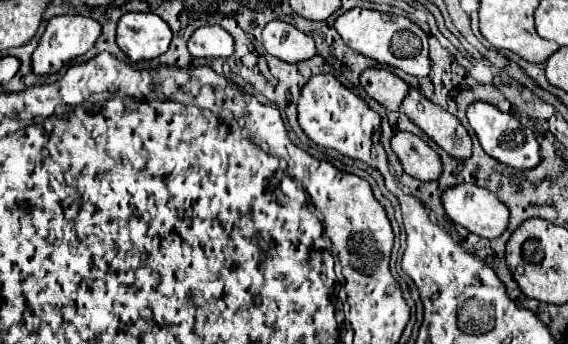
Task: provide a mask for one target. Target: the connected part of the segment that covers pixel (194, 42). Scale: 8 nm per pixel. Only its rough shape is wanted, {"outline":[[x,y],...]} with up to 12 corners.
{"outline":[[201,26],[193,58],[229,58],[235,42],[221,26]]}

